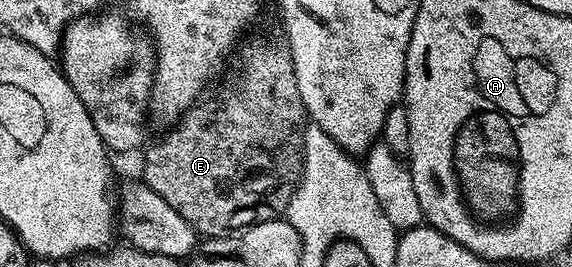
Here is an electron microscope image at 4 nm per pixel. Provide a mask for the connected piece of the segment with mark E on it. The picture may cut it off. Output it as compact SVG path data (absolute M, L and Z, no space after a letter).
M251 37L235 54L236 70L232 78L213 97L201 96L180 116L166 137L143 150L144 184L158 191L158 195L162 195L162 199L166 199L166 203L170 203L170 207L174 207L174 211L178 211L178 215L182 215L182 219L186 219L204 239L226 237L250 225L277 220L287 214L290 199L300 184L300 139L306 114L302 95L298 95L298 79L294 75L288 42Z

